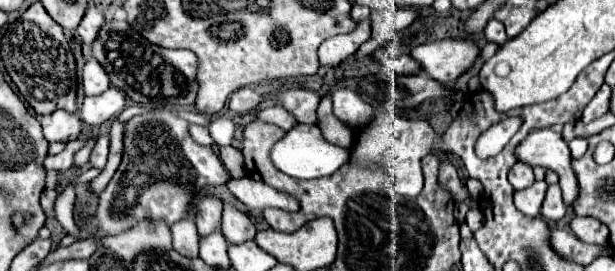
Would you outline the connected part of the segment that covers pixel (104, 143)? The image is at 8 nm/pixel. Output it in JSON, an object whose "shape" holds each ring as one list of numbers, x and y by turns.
{"shape":[[100,136,96,146,94,146,94,150,92,150,92,156,90,156,90,164,94,168,104,168,106,166,108,148,110,148,110,138,108,136]]}

